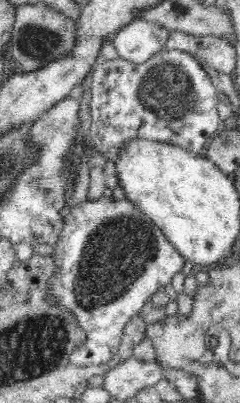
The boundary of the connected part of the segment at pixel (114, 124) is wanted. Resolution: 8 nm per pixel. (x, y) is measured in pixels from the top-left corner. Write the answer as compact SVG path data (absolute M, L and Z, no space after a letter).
M166 47L156 52L145 62L137 63L115 58L108 61L96 61L90 75L90 143L92 150L100 157L113 162L118 157L119 147L131 138L146 138L177 145L199 154L204 145L209 145L213 136L222 128L218 114L219 92L211 83L200 61L188 52L170 50Z

